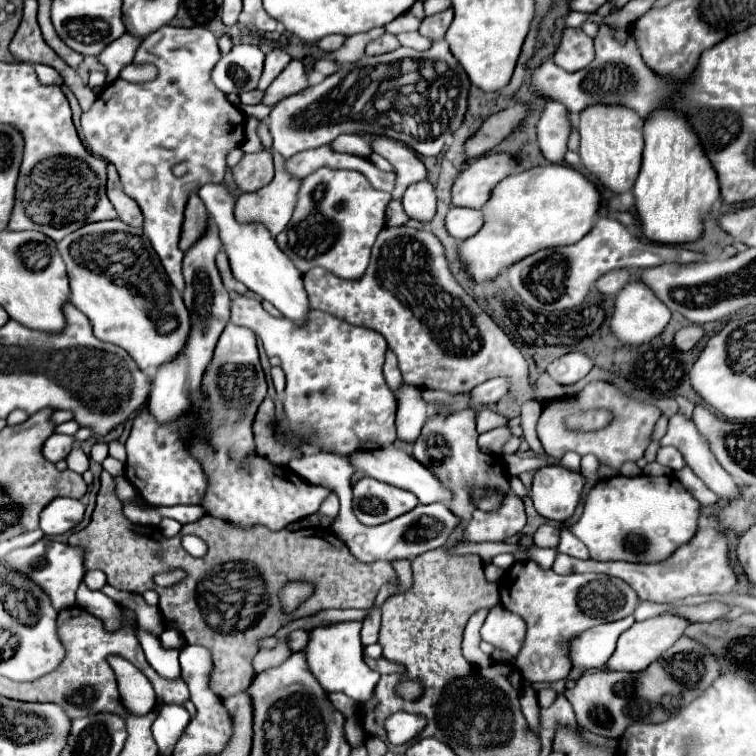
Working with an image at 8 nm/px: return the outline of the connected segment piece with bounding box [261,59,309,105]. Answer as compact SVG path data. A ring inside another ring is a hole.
M291 61L283 71L281 75L267 87L265 95L263 95L263 105L275 105L279 99L287 97L287 95L293 95L293 93L299 93L303 91L305 87L309 87L307 83L307 75L305 75L305 67L301 61Z

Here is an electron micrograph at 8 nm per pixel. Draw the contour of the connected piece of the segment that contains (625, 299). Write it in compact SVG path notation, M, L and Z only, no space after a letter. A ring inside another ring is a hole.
M631 281L623 287L623 291L615 299L615 311L611 315L609 327L613 337L617 337L623 345L633 347L655 339L665 329L669 319L671 319L671 311L667 311L667 307L663 307L663 303L659 303L659 299L655 299L655 295L651 295L651 291L643 287L643 283Z

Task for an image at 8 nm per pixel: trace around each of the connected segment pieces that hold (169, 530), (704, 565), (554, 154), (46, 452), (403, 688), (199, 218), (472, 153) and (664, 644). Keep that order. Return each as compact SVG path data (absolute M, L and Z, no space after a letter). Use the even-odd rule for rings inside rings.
M161 519L161 523L159 523L159 529L163 531L163 535L165 537L173 537L173 535L177 535L179 533L179 529L181 529L181 523L179 521L175 521L175 519Z
M709 517L709 525L697 531L695 539L691 539L689 545L679 547L671 559L663 563L625 563L625 561L579 561L575 557L559 553L555 559L555 571L559 575L569 575L569 573L603 573L609 577L619 577L627 585L633 587L637 597L641 601L651 601L651 603L667 603L673 605L679 599L685 599L689 595L711 595L711 593L729 593L735 583L735 571L727 563L727 539L719 531L717 519ZM689 555L691 555L691 571L689 571Z
M557 101L545 103L537 123L537 139L549 163L555 165L565 163L569 135L571 135L571 121L567 107Z
M51 435L43 445L43 457L51 463L57 463L69 455L73 447L73 437L69 435Z
M401 681L397 685L397 693L403 697L403 699L419 699L421 695L421 683L419 681Z
M193 193L189 195L189 201L185 205L185 213L183 213L183 227L181 227L181 239L179 239L179 249L187 251L187 247L191 247L191 243L195 243L195 239L199 239L199 235L203 233L205 225L207 225L207 209L203 205L203 201Z
M511 105L505 111L489 115L483 125L465 141L465 155L469 159L481 157L487 151L491 151L497 143L501 143L515 127L517 123L525 117L525 107L523 105Z
M659 615L641 623L633 623L625 633L621 633L617 641L617 649L611 655L611 659L605 663L605 669L609 671L643 671L653 663L667 647L671 647L681 635L683 629L689 623L685 619L679 619L675 615Z

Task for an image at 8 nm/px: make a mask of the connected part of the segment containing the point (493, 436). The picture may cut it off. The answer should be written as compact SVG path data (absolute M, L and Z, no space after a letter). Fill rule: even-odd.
M493 429L489 433L479 435L479 447L489 453L489 455L499 455L503 443L511 437L511 433L507 429Z

